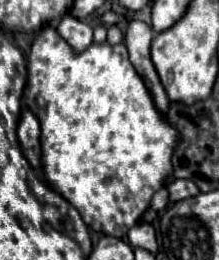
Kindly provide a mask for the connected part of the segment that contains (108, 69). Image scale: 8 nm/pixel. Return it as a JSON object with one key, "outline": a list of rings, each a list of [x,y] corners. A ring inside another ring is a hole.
{"outline":[[[40,29],[32,43],[32,57],[28,57],[28,87],[24,103],[38,117],[42,127],[42,165],[52,189],[78,207],[84,223],[94,231],[124,237],[148,209],[152,195],[164,187],[168,177],[172,177],[172,155],[178,145],[178,129],[174,129],[156,109],[144,79],[128,59],[126,45],[92,43],[80,55],[74,55],[56,29]]]}

